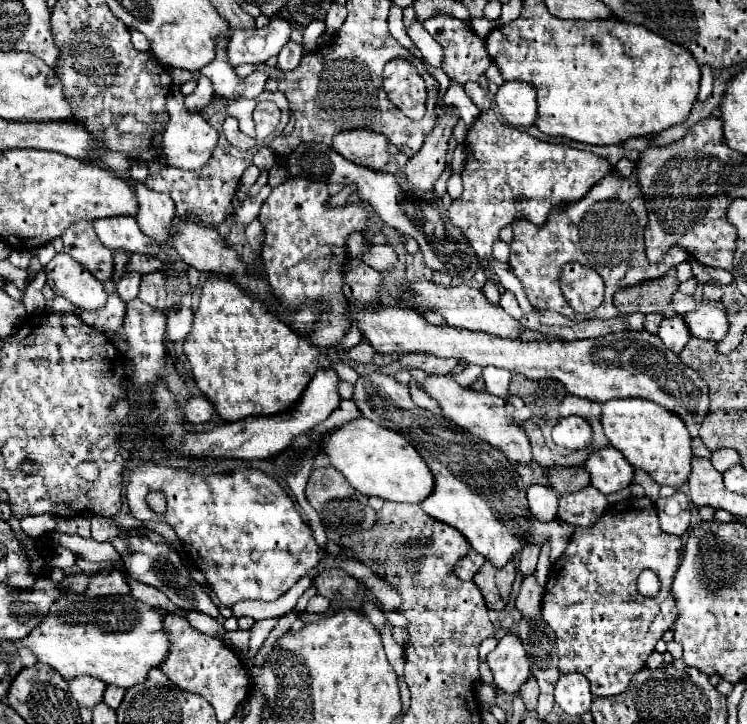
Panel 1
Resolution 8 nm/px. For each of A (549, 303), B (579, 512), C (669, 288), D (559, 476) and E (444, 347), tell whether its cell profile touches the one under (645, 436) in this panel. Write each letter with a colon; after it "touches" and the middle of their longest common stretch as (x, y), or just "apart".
A: apart
B: apart
C: apart
D: apart
E: touches (659, 405)

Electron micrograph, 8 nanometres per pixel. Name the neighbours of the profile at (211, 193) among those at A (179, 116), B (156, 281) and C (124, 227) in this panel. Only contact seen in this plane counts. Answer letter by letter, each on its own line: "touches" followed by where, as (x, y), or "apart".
A: touches (184, 169)
B: apart
C: apart

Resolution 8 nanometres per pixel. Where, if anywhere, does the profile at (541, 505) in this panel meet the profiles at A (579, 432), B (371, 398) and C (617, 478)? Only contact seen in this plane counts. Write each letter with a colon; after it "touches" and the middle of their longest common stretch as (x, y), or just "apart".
A: apart
B: touches (526, 500)
C: apart

